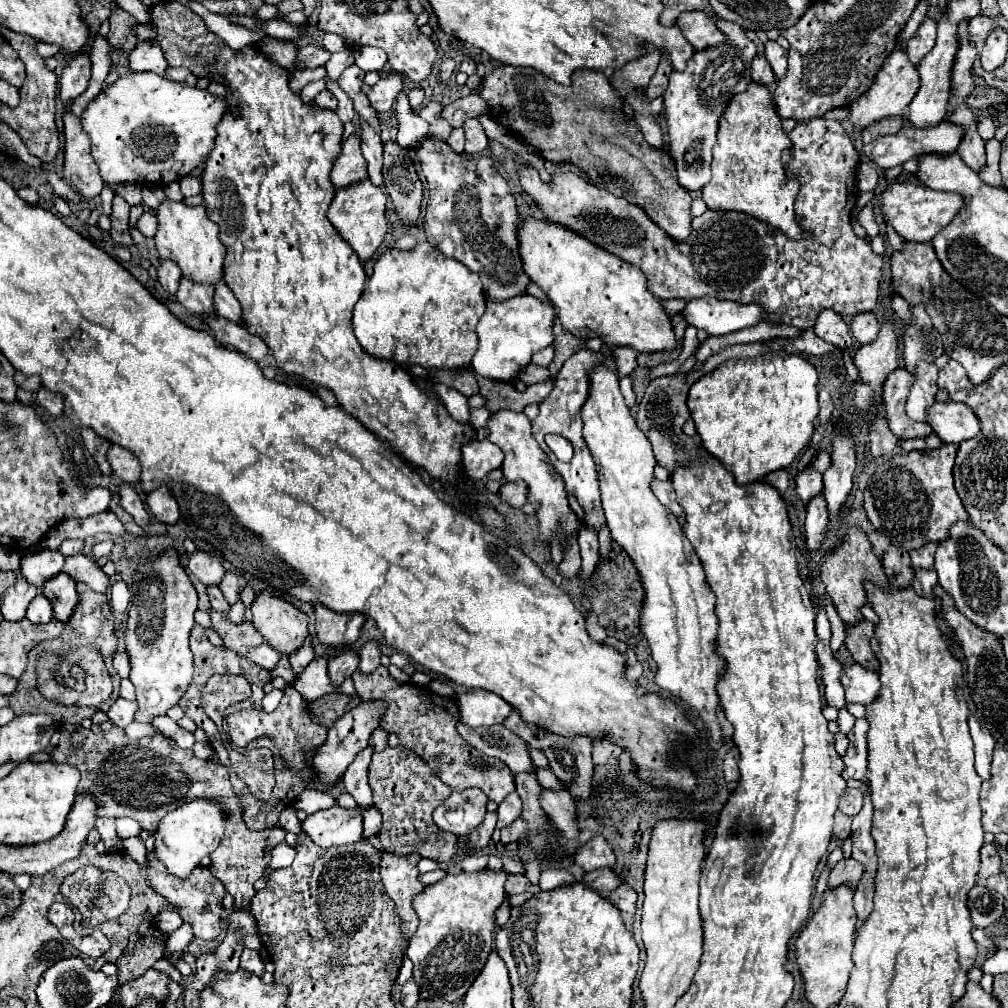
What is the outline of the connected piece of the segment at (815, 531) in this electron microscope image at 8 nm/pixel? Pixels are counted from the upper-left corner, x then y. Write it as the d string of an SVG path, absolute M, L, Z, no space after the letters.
M820 492L810 500L808 516L806 516L806 544L812 554L822 544L826 522L828 522L828 508L826 508L826 498Z

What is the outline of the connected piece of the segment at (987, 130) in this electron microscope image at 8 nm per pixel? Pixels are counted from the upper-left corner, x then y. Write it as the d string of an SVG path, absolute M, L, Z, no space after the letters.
M979 116L977 118L977 123L978 133L984 141L994 138L996 125L992 119L985 116Z

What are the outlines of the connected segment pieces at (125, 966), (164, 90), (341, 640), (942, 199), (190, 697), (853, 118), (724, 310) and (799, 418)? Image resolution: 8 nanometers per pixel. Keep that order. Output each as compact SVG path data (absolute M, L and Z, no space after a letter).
M149 923L141 924L138 930L130 936L126 950L116 960L118 966L118 986L140 978L156 960L164 954L163 940L151 936Z
M132 72L106 86L80 118L84 132L92 140L92 156L104 182L170 184L210 158L216 124L228 110L226 98L218 98L208 90L152 72Z
M316 604L316 634L322 644L350 646L356 642L366 616L360 612L334 612L324 604Z
M910 182L890 184L882 192L882 202L880 202L884 222L888 222L906 242L930 242L942 228L946 228L946 224L950 224L950 220L956 216L962 204L964 200L960 194L938 192Z
M194 626L192 628L192 654L194 654L194 676L190 682L190 688L184 692L184 696L180 698L180 702L188 702L186 704L186 716L192 718L200 728L202 724L208 726L204 712L200 708L200 696L202 696L202 688L206 686L208 678L214 674L238 674L238 676L246 676L248 670L248 662L242 660L236 652L232 652L230 648L216 648L206 634L206 628L202 626Z
M896 48L888 58L886 64L880 68L870 92L864 92L858 100L854 100L854 104L848 106L850 110L850 122L854 122L854 126L866 126L878 118L886 118L892 114L902 114L904 108L912 102L912 98L916 96L920 88L920 76L914 64L910 64L908 54L904 48Z
M694 298L682 314L690 326L702 328L710 336L724 336L768 320L766 310L758 304L738 304L718 298Z
M770 352L746 360L726 360L716 370L704 374L688 392L688 408L702 438L702 446L722 460L738 484L762 480L774 470L786 468L810 444L818 416L818 374L798 354Z

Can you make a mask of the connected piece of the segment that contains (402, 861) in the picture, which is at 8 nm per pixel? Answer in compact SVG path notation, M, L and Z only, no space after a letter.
M384 852L380 862L380 876L388 896L396 902L396 914L402 920L400 932L404 940L410 940L418 926L418 916L412 908L414 896L424 890L418 882L418 860L418 854L398 856Z

